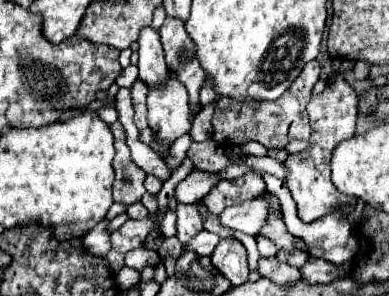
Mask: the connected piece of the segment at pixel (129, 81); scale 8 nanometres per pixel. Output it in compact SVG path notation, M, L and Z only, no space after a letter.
M130 64L128 67L123 69L123 73L117 77L117 85L119 87L129 87L131 89L131 85L135 83L139 79L139 71L136 65Z

